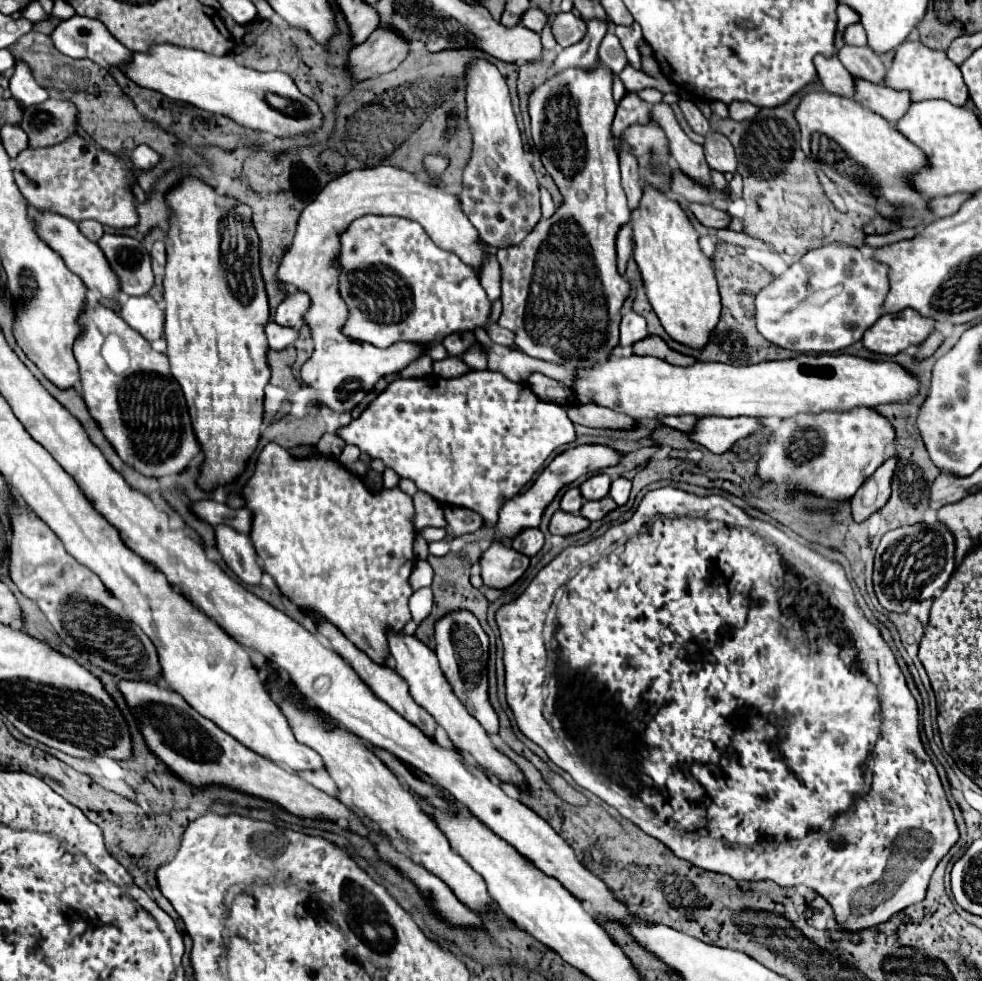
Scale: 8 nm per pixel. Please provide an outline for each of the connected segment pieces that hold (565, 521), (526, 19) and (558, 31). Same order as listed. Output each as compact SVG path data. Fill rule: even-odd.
M557 511L549 523L549 531L553 535L561 535L561 537L567 537L567 535L575 535L583 529L589 527L589 521L581 515L573 515L573 513L565 513L565 511Z
M529 7L529 9L523 13L521 25L527 27L527 29L531 29L531 31L535 31L535 33L541 33L541 29L545 27L547 21L549 21L549 19L547 19L547 15L545 15L541 9Z
M559 11L555 17L551 17L551 29L553 29L555 41L561 47L569 47L583 39L587 25L583 19L577 19L573 13Z

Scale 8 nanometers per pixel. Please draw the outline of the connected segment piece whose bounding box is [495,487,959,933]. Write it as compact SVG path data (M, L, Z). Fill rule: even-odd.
M663 487L649 491L641 499L637 511L629 521L611 527L603 537L593 539L587 545L563 549L549 565L545 565L537 573L537 577L517 601L507 603L497 611L495 619L505 647L503 663L507 671L507 703L513 709L521 733L533 743L537 743L557 767L561 767L573 777L579 787L591 791L607 805L617 809L625 819L643 829L647 835L659 839L677 857L701 869L731 875L733 879L771 879L777 885L805 885L817 891L833 907L839 929L847 933L859 933L877 927L879 923L885 923L889 917L907 909L909 905L923 901L931 873L935 871L943 855L957 843L959 831L955 825L953 811L945 799L939 775L919 739L917 703L911 691L907 689L905 677L891 649L881 639L877 625L871 625L859 611L843 567L827 561L809 547L787 537L785 533L777 529L767 529L765 525L769 523L751 519L739 507L719 495L697 497L673 487ZM597 557L607 557L607 562L605 560L603 569L601 568L601 573L604 570L604 577L602 574L600 579L579 577L571 579L569 583L575 589L583 591L583 605L589 605L589 615L593 615L593 611L597 613L599 609L599 619L593 617L595 623L589 623L589 635L583 635L583 643L575 645L577 651L561 655L567 662L567 669L563 669L563 661L559 669L549 669L547 665L547 679L543 685L537 685L537 655L543 657L541 635L545 615L553 603L555 591L567 583L569 573L573 569L597 561ZM597 595L599 607L595 607ZM555 713L565 713L565 719L561 721ZM629 771L635 777L643 777L645 771L645 779L651 779L655 787L629 787Z

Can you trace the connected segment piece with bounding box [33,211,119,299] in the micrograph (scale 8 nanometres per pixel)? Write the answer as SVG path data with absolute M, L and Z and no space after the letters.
M39 211L37 217L33 217L35 227L37 227L37 235L41 235L41 239L55 251L61 255L61 259L65 261L65 265L83 279L83 283L87 287L97 287L101 291L101 295L105 299L117 299L119 295L119 279L117 275L113 275L113 269L109 267L103 251L99 249L97 243L89 241L77 227L75 221L55 213L55 211Z

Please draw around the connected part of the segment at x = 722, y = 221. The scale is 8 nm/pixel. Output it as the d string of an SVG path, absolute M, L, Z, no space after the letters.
M691 203L689 209L699 219L699 223L705 225L705 227L717 227L717 229L721 229L721 227L729 225L729 213L719 211L715 207L711 207L711 205L699 205L699 203L695 205L695 203Z

